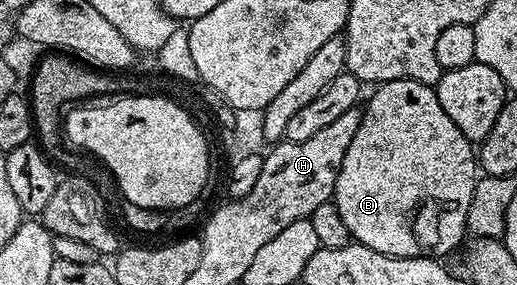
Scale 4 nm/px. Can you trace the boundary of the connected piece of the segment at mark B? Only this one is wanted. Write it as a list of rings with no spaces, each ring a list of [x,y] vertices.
[[[388,80],[371,92],[374,93],[370,101],[362,108],[360,130],[356,130],[338,171],[332,203],[357,243],[400,258],[446,258],[458,243],[463,243],[462,235],[468,232],[468,206],[472,206],[472,190],[476,190],[480,179],[475,145],[444,114],[444,106],[440,106],[438,93],[431,85],[415,80]]]

